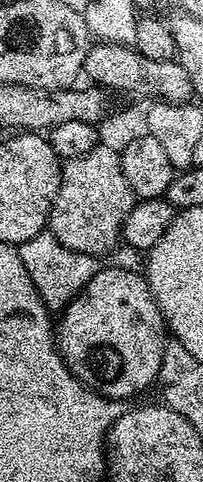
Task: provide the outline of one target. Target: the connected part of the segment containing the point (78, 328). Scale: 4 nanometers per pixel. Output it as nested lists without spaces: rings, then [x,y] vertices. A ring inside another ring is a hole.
[[[113,266],[101,267],[59,313],[55,334],[55,347],[59,348],[62,362],[68,371],[88,388],[108,397],[109,401],[127,402],[131,396],[146,391],[160,376],[166,325],[156,299],[152,297],[147,279],[139,272]]]

